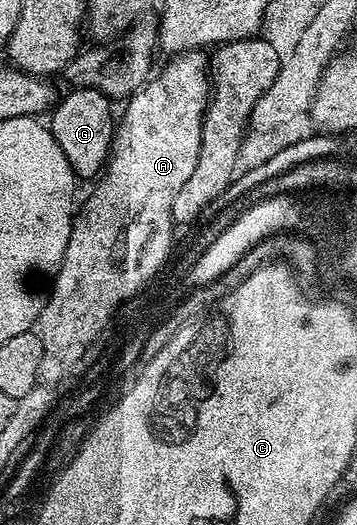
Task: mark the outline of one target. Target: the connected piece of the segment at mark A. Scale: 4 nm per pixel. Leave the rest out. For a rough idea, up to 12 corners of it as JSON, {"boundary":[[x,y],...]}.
{"boundary":[[173,55],[130,95],[36,323],[66,382],[165,258],[212,70]]}

